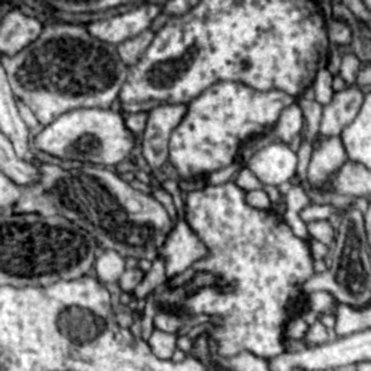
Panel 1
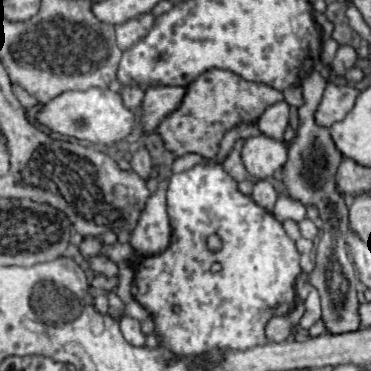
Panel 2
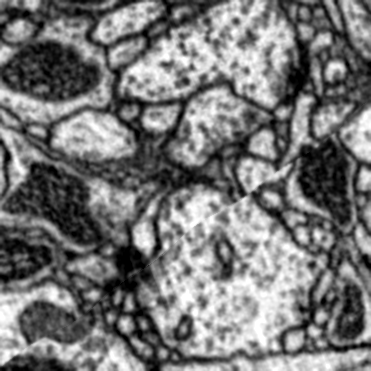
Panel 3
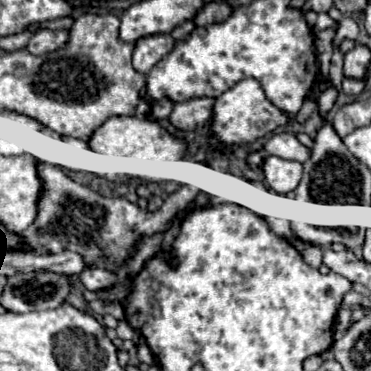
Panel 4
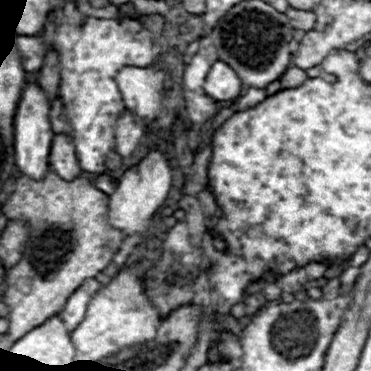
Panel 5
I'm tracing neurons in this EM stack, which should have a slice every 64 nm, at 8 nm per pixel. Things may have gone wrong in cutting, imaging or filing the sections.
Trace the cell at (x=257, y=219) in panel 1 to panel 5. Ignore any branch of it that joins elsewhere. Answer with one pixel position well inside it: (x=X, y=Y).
(x=308, y=175)

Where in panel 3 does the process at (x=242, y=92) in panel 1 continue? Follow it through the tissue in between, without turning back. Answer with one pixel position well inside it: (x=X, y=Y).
(x=214, y=118)

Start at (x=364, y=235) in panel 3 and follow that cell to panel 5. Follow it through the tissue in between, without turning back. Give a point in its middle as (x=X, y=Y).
(x=305, y=20)

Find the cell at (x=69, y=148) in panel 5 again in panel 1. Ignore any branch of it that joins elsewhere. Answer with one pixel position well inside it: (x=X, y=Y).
(x=130, y=51)

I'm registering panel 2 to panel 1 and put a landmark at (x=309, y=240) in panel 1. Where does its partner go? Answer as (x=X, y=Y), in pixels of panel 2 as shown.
(x=291, y=234)

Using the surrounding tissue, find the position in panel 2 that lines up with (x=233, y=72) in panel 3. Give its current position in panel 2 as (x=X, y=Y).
(x=242, y=53)

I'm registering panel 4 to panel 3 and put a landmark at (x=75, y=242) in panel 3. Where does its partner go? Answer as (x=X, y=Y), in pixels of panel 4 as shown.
(x=102, y=267)

